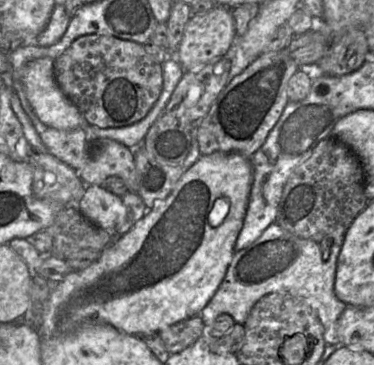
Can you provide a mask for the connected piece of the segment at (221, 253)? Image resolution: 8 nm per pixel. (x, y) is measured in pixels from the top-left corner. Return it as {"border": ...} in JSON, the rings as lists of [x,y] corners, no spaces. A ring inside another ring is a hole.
{"border":[[[213,153],[201,156],[192,167],[184,171],[171,193],[164,200],[155,204],[151,209],[148,209],[145,215],[129,231],[102,250],[98,260],[85,269],[72,271],[54,286],[44,304],[41,314],[39,328],[41,339],[42,337],[67,334],[77,330],[81,326],[92,323],[103,323],[129,335],[146,335],[158,333],[171,325],[200,315],[203,308],[208,304],[220,286],[234,256],[234,245],[243,226],[252,183],[253,169],[248,158],[238,153]]]}

